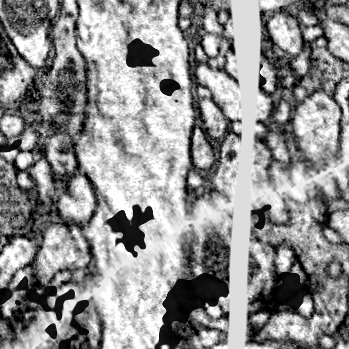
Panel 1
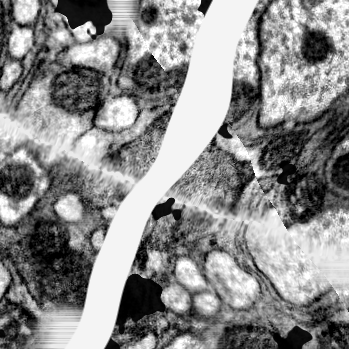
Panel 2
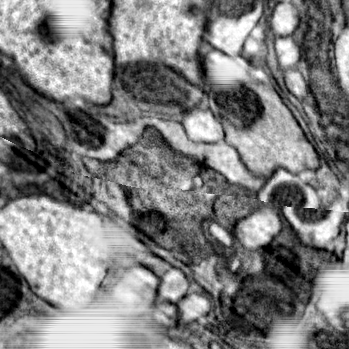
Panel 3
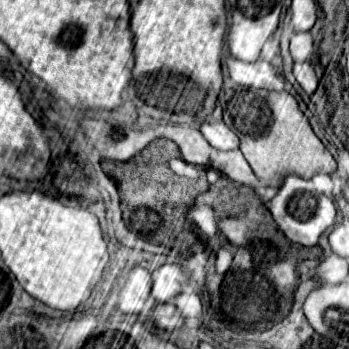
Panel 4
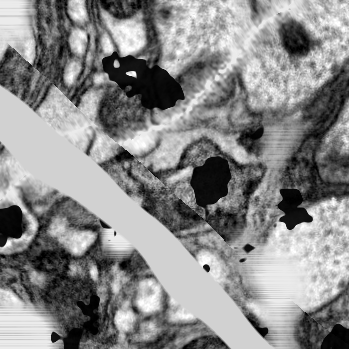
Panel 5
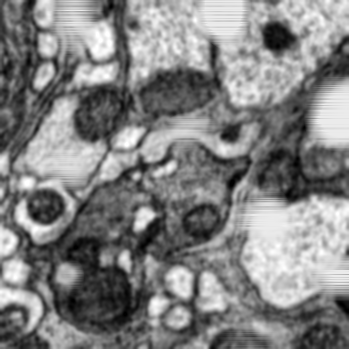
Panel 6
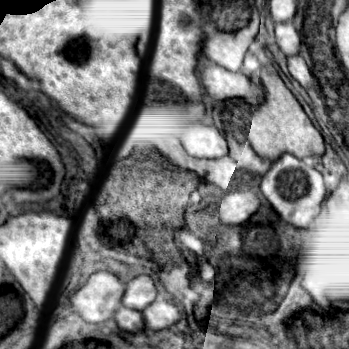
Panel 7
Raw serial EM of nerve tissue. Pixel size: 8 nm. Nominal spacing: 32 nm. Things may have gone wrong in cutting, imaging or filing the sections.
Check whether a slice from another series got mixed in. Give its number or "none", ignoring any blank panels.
1

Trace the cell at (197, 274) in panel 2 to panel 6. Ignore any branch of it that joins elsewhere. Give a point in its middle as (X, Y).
(177, 280)

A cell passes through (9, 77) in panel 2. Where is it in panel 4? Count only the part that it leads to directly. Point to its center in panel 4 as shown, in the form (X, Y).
(304, 73)

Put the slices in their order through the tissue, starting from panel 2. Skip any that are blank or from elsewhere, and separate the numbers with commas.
2, 7, 3, 5, 4, 6

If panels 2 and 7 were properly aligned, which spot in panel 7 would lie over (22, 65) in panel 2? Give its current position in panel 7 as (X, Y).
(287, 64)

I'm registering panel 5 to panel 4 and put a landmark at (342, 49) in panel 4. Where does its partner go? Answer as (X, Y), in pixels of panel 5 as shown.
(40, 36)

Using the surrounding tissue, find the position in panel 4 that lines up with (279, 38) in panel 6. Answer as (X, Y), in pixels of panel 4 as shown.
(69, 38)

